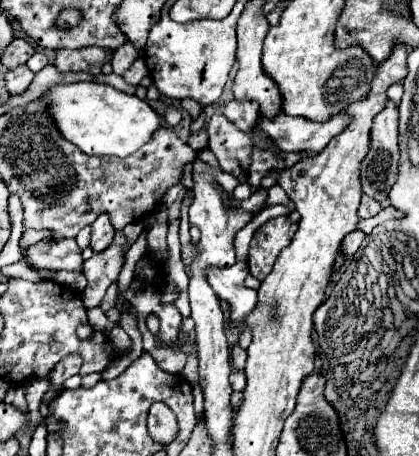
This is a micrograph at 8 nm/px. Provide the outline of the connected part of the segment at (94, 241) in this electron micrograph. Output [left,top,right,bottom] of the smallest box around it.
[91,215,115,253]

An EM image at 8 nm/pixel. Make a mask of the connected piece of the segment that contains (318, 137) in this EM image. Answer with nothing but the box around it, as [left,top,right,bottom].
[259,113,345,151]

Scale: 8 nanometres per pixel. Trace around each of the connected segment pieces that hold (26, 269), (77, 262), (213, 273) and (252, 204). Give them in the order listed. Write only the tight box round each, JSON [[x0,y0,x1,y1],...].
[[1,261,45,281],[21,239,83,271],[205,261,257,325],[241,189,267,211]]

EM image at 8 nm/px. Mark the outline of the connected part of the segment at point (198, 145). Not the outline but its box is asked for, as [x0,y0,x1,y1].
[187,129,209,151]

